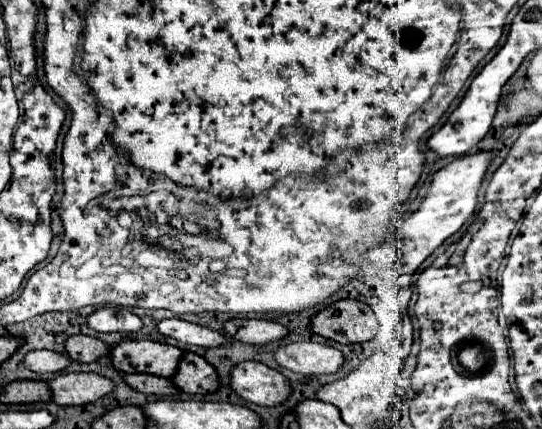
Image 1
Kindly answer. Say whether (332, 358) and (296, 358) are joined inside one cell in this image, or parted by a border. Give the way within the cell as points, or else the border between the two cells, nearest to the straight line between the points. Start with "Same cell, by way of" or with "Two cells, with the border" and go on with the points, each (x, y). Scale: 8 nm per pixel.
Same cell, by way of (316, 367)

